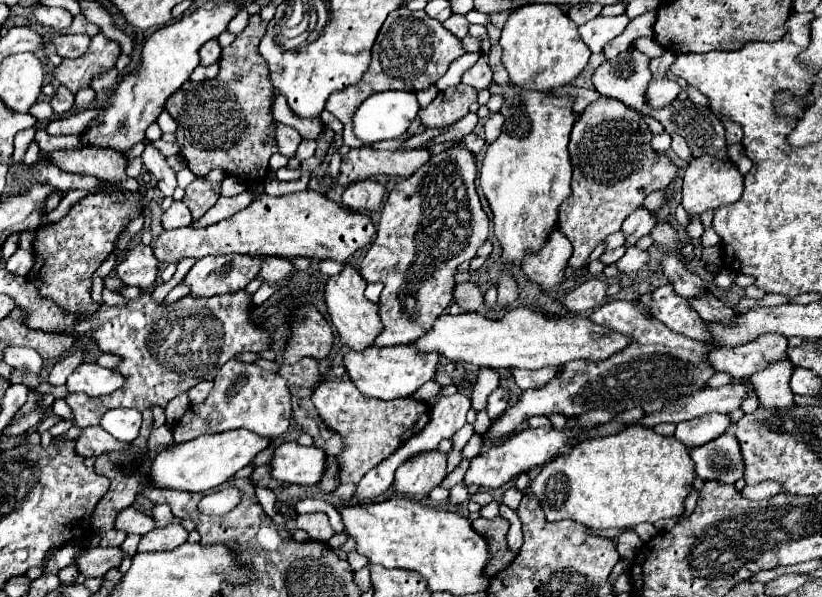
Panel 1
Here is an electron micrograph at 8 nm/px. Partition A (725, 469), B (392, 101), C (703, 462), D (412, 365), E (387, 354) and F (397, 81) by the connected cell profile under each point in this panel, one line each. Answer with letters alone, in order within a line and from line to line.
A C
B
D E
F

